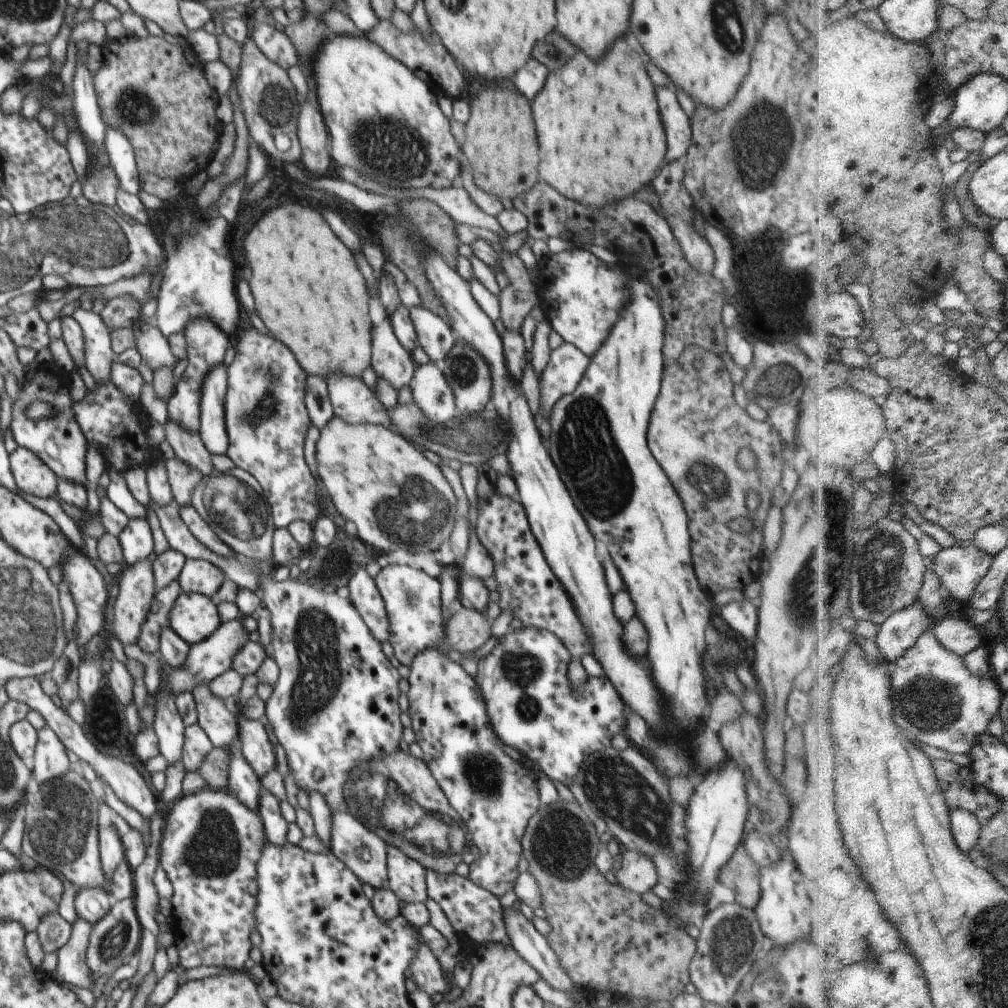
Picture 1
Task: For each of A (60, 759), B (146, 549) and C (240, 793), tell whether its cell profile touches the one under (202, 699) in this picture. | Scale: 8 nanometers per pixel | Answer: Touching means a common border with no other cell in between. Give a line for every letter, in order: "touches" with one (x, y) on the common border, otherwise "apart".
A: apart
B: apart
C: touches (234, 746)

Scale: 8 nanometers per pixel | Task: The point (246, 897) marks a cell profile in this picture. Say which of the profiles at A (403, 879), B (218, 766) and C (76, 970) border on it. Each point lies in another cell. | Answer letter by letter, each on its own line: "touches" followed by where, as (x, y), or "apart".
A: apart
B: touches (216, 789)
C: apart

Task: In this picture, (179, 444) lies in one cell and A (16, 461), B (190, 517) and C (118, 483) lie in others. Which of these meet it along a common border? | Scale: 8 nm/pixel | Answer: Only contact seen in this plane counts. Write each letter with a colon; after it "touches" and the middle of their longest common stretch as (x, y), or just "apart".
A: apart
B: apart
C: apart

